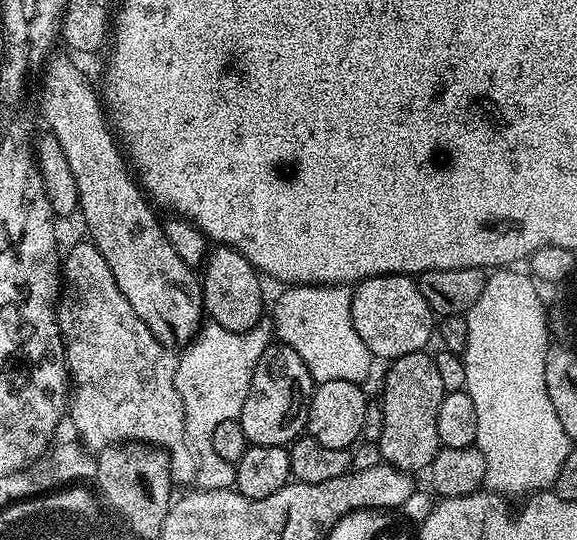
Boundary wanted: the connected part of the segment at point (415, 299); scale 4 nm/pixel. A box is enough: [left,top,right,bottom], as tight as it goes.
[351,273,435,359]

